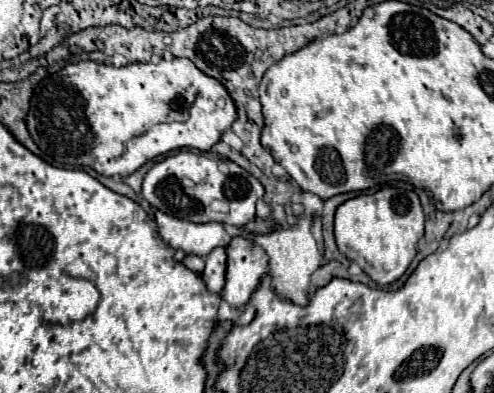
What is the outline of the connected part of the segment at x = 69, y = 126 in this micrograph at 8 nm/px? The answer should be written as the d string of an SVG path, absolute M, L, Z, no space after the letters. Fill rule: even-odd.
M188 58L126 68L92 60L70 64L34 88L26 128L38 148L58 164L90 166L102 176L124 178L170 150L188 146L206 152L232 126L236 106L230 94L218 80L202 74Z

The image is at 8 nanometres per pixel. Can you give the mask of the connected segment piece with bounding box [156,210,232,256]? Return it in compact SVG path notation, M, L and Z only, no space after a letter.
M156 210L156 222L162 240L166 240L170 248L184 250L184 254L192 256L208 256L214 248L218 246L224 248L232 240L218 222L192 224L158 210Z

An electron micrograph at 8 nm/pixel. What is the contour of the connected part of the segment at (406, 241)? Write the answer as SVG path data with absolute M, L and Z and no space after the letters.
M382 188L370 196L358 196L344 202L334 220L338 250L356 262L376 284L396 282L418 252L418 240L424 236L424 212L420 200L410 190Z

